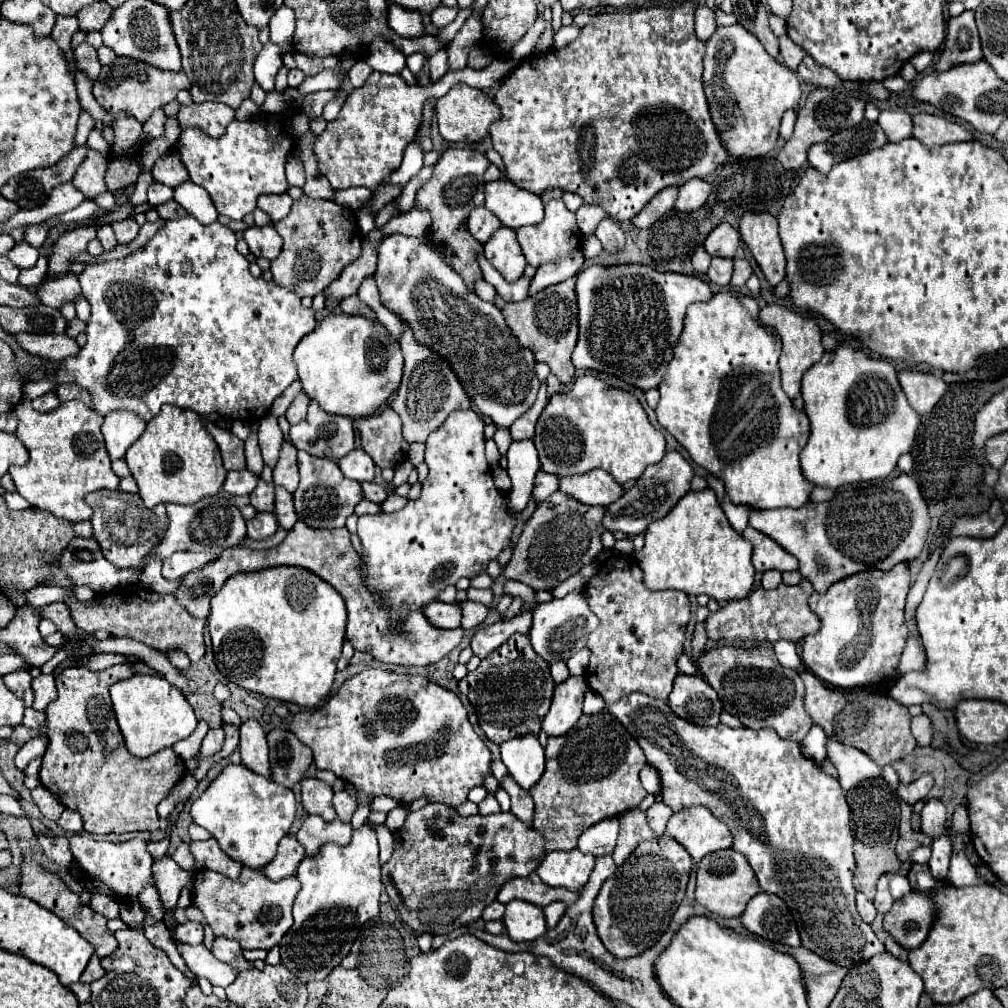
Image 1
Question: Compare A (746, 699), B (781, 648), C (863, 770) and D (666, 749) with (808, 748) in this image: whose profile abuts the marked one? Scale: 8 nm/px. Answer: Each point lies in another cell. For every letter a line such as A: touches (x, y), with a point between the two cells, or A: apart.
A: touches (807, 733)
B: apart
C: touches (826, 748)
D: touches (807, 757)

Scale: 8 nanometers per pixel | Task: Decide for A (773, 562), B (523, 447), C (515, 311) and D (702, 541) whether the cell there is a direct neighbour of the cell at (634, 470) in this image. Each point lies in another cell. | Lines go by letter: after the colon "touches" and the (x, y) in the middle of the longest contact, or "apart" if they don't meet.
A: apart
B: touches (538, 454)
C: touches (572, 381)
D: apart

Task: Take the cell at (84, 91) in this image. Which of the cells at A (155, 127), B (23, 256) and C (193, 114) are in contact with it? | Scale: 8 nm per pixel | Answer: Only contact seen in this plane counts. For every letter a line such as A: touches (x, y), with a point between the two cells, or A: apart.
A: apart
B: apart
C: apart

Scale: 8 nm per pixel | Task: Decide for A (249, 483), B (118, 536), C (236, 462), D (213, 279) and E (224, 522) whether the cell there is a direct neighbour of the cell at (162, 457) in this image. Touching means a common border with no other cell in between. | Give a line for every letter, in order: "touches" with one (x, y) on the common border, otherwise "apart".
A: touches (223, 482)
B: touches (146, 504)
C: touches (217, 445)
D: touches (178, 407)
E: touches (194, 502)

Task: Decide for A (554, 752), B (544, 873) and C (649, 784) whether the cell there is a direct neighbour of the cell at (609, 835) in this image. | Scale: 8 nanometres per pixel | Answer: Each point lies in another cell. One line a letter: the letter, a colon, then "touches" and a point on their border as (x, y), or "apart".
A: touches (591, 825)
B: touches (586, 852)
C: apart

